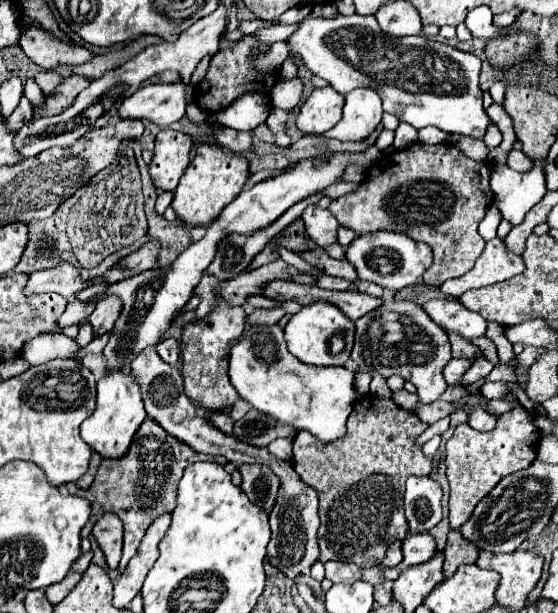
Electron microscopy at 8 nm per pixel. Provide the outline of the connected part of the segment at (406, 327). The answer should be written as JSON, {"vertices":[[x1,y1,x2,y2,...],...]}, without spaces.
{"vertices":[[388,298,380,308,356,320,356,342,350,356,356,364,356,372,368,372,372,376,380,374,384,378,398,374,398,358,416,358,416,362,408,366,408,372,404,372,404,378,418,388,422,404,436,402,448,386,442,376,444,364,448,358,452,358,448,334,434,324,424,308,416,302,396,302]]}

